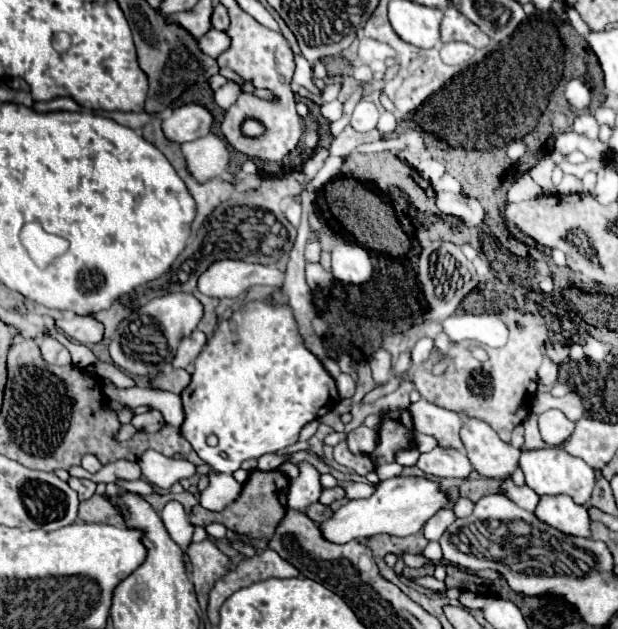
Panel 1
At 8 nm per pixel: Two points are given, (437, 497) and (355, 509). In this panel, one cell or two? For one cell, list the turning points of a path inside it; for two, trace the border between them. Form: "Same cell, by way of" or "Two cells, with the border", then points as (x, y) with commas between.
Same cell, by way of (395, 504)

